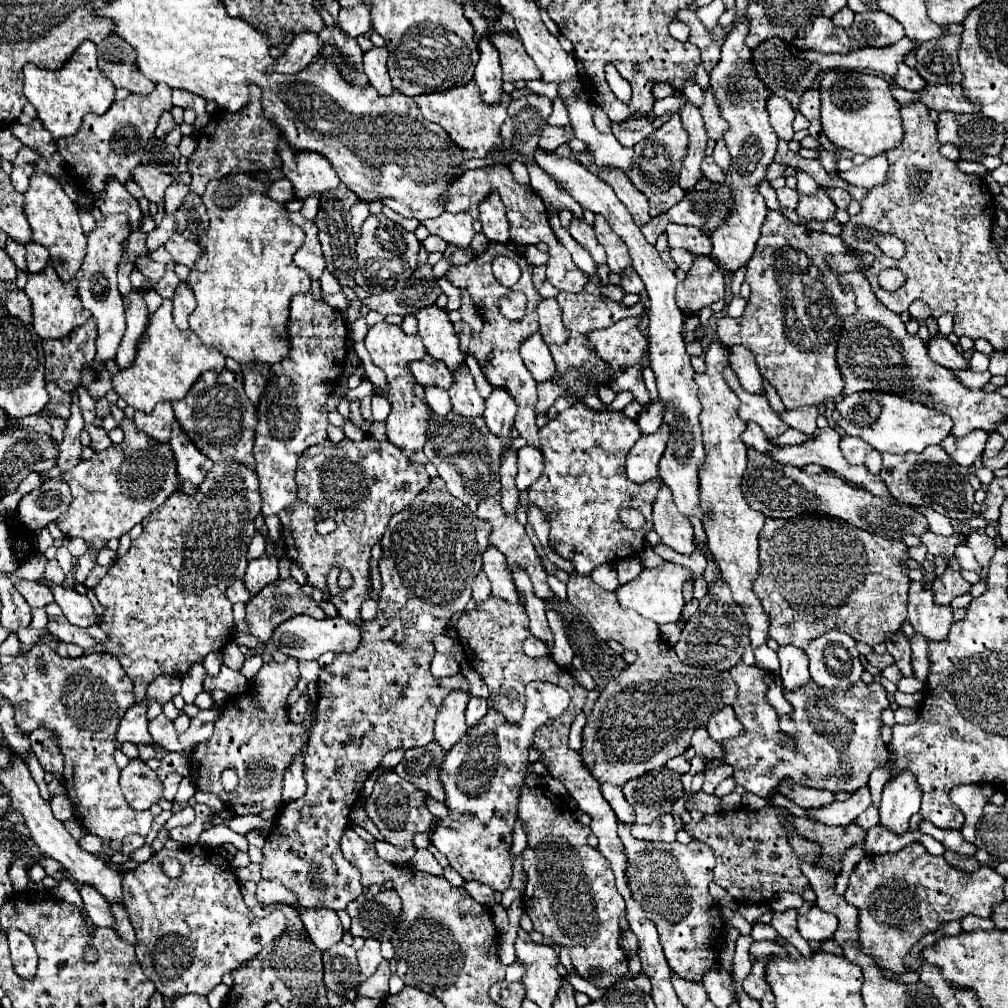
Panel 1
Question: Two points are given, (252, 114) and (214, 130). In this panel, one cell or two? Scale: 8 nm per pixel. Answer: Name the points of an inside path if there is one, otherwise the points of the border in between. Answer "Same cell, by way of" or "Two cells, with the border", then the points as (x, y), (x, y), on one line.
Same cell, by way of (252, 122), (232, 132)

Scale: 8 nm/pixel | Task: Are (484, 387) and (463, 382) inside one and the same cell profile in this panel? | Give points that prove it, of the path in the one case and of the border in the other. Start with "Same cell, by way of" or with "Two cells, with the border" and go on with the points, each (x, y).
Two cells, with the border (465, 362), (476, 382), (480, 395), (485, 401)

